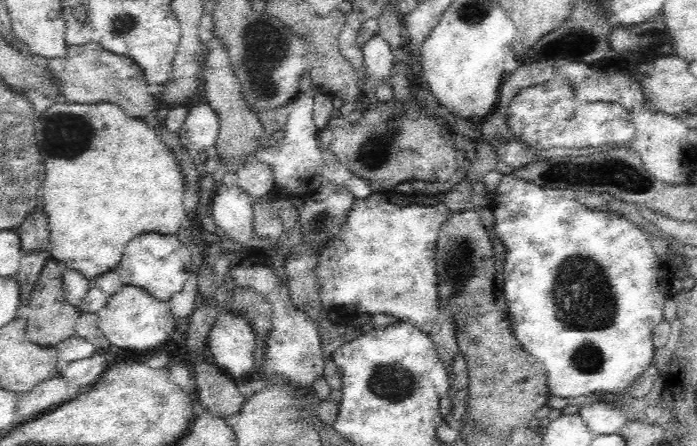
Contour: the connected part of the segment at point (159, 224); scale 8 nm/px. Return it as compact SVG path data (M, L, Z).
M56 101L35 119L34 136L46 171L40 202L49 221L48 252L63 268L74 269L91 280L120 263L124 248L134 236L146 232L174 234L186 226L190 216L183 206L184 178L179 159L148 126L148 120L126 115L117 104L63 101Z

